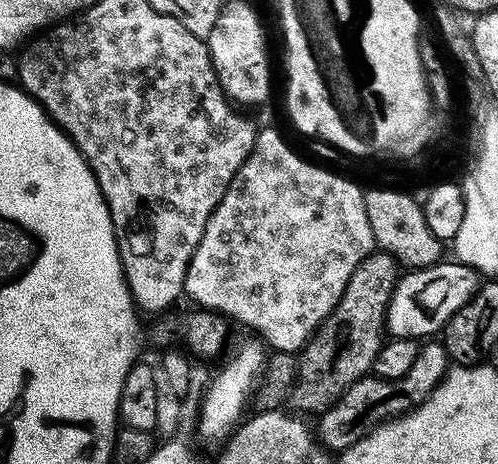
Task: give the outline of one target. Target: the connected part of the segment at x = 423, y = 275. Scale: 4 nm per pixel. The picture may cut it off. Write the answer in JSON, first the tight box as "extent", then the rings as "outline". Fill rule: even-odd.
{"extent":[384,259,482,342],"outline":[[[448,259],[438,264],[431,264],[428,268],[405,271],[397,279],[384,315],[389,337],[406,338],[417,342],[435,337],[432,335],[435,332],[436,335],[443,333],[446,322],[450,322],[450,318],[454,318],[454,314],[458,314],[458,310],[462,310],[462,306],[466,306],[470,298],[474,298],[482,283],[480,273],[455,259]]]}

